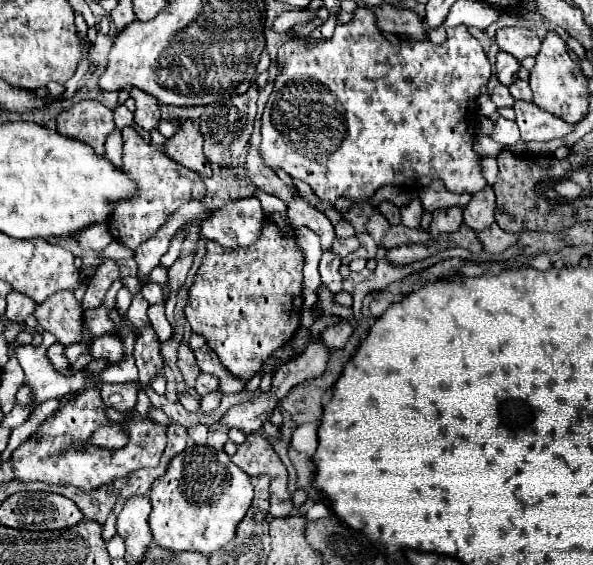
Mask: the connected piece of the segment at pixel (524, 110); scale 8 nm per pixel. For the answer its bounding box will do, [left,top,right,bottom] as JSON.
[513,100,575,140]

